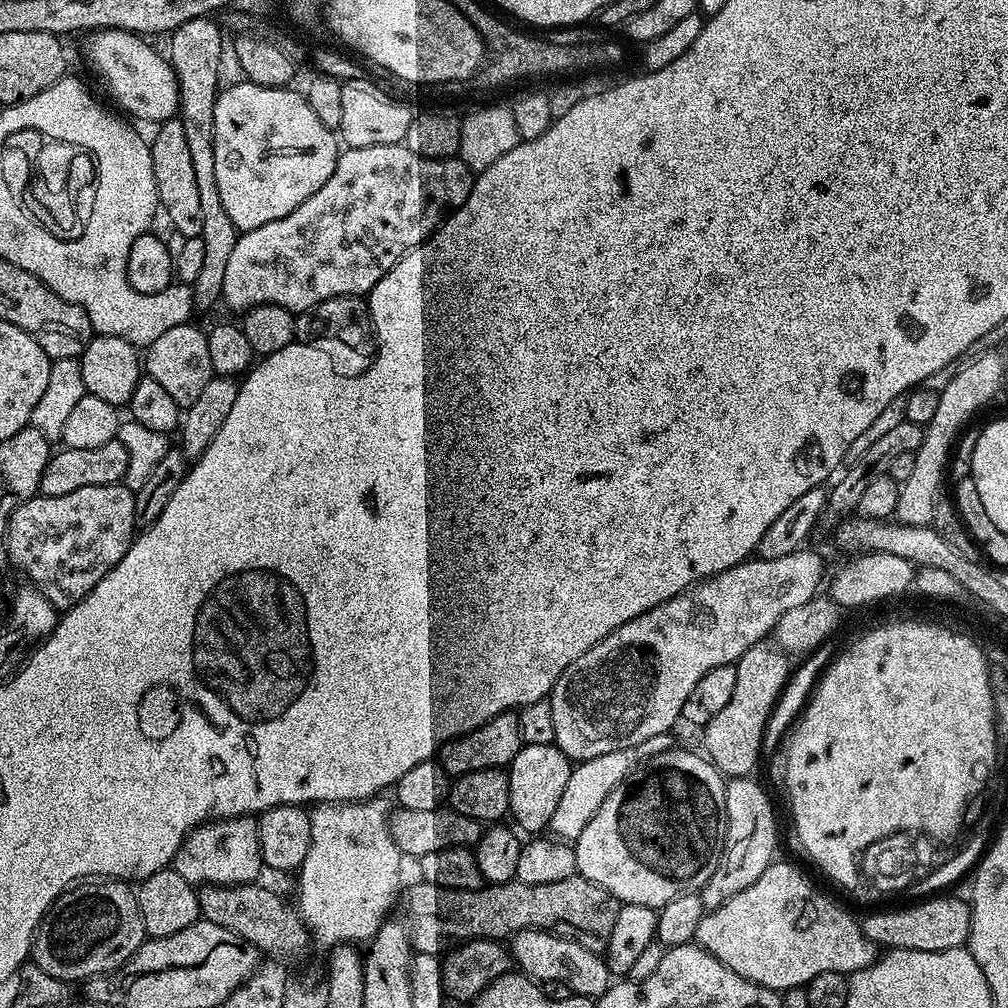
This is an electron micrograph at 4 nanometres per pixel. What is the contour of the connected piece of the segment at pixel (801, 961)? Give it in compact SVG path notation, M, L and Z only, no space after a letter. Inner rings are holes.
M774 862L762 870L758 882L746 886L742 894L734 894L730 902L705 911L702 922L698 922L695 943L714 954L734 974L773 990L799 988L818 978L818 974L851 974L873 964L878 958L878 948L866 938L861 921L839 908L830 897L823 896L794 865L780 863Z

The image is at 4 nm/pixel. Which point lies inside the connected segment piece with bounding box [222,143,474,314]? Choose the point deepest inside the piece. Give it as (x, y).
(381, 201)

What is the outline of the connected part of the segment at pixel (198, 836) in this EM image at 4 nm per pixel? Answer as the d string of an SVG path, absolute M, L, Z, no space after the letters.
M230 816L209 822L184 837L171 868L193 886L250 884L261 879L264 859L260 857L260 826L252 816Z

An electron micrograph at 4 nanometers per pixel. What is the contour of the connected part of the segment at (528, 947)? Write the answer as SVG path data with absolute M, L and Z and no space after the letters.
M527 928L516 933L510 940L510 955L515 967L532 980L566 982L577 996L598 998L610 986L608 962L601 953L586 950L586 946L545 928Z

